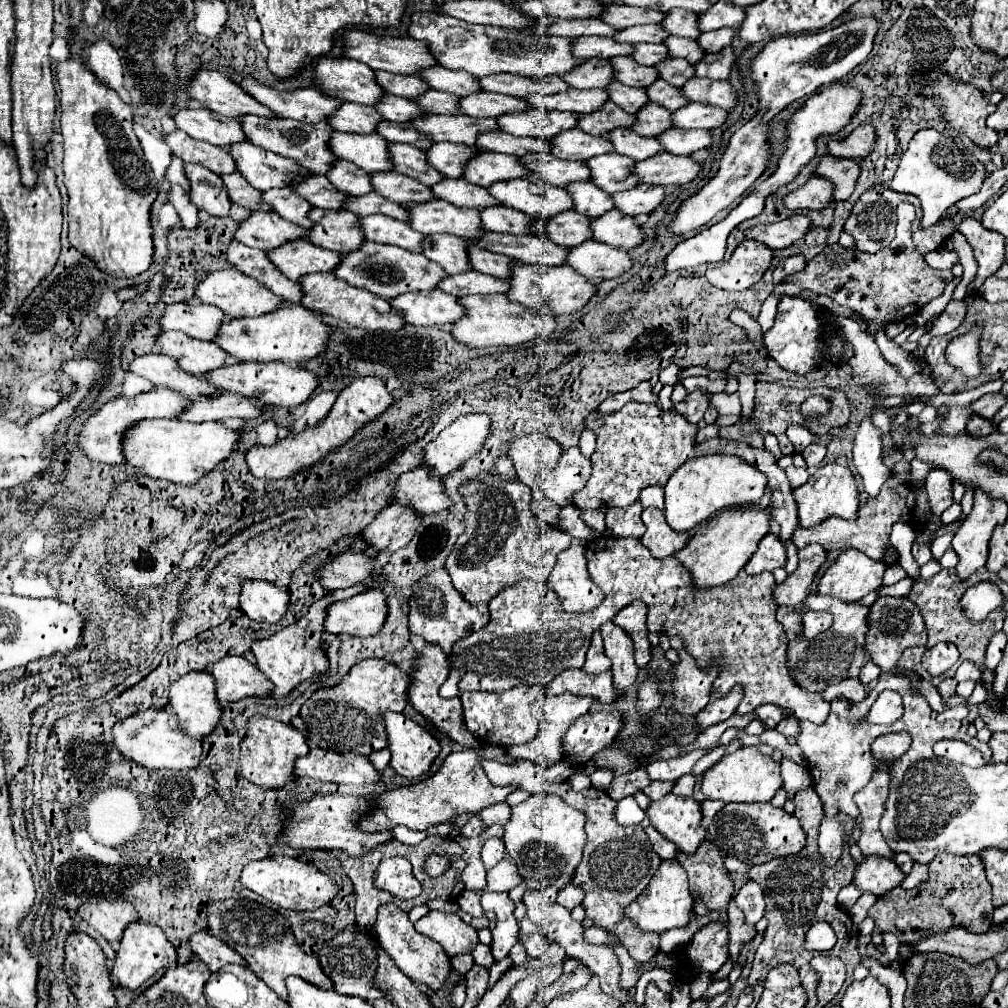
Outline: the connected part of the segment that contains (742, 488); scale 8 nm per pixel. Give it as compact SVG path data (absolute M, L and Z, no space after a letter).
M704 455L686 461L664 487L664 515L674 531L690 531L692 527L708 521L716 511L734 507L756 505L766 491L766 477L752 465L734 455Z

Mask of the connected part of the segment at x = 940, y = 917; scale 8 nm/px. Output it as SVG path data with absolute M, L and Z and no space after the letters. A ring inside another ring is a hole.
M942 853L930 863L930 879L922 885L918 885L912 891L902 891L900 887L892 889L888 895L882 895L876 899L876 903L868 909L868 917L874 919L876 927L882 933L892 933L898 937L900 943L916 943L918 939L934 933L944 933L952 927L964 927L970 933L984 933L990 929L992 923L992 887L986 879L984 863L978 855L946 855Z

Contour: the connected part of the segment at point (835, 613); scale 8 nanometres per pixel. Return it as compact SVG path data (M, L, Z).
M810 593L804 601L804 607L810 611L828 611L834 617L834 623L828 631L820 633L814 639L804 639L800 637L802 633L802 611L788 607L788 605L778 605L776 619L784 625L784 631L788 635L788 651L786 651L786 667L790 671L790 677L796 681L796 685L808 693L820 693L824 691L830 683L840 683L846 677L860 677L862 667L870 661L868 653L862 653L862 643L864 635L868 631L866 615L868 607L860 603L844 603L834 597L822 597Z

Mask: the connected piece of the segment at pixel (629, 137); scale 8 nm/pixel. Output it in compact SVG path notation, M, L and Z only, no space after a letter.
M624 127L608 131L606 137L610 139L616 153L628 155L634 161L642 161L642 159L652 157L658 151L662 151L660 143L654 137L640 137L640 135L632 133L630 129L624 129Z

